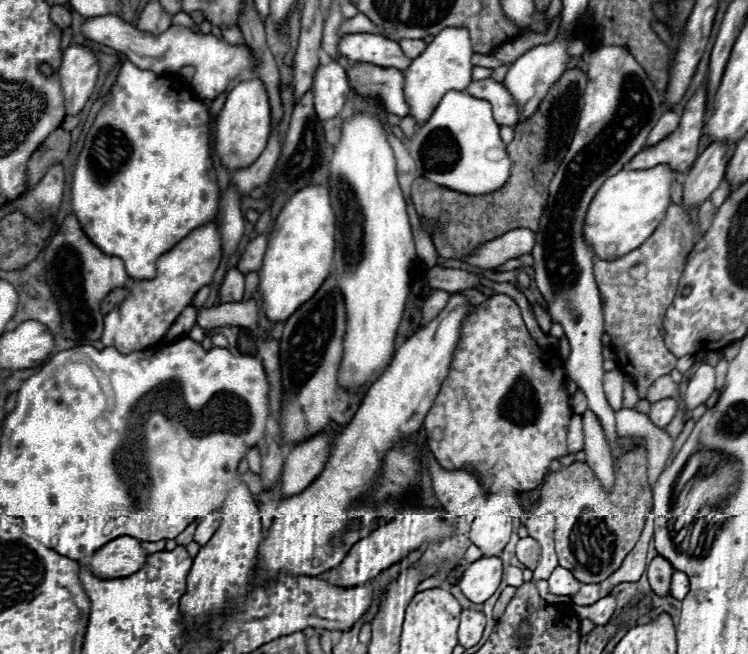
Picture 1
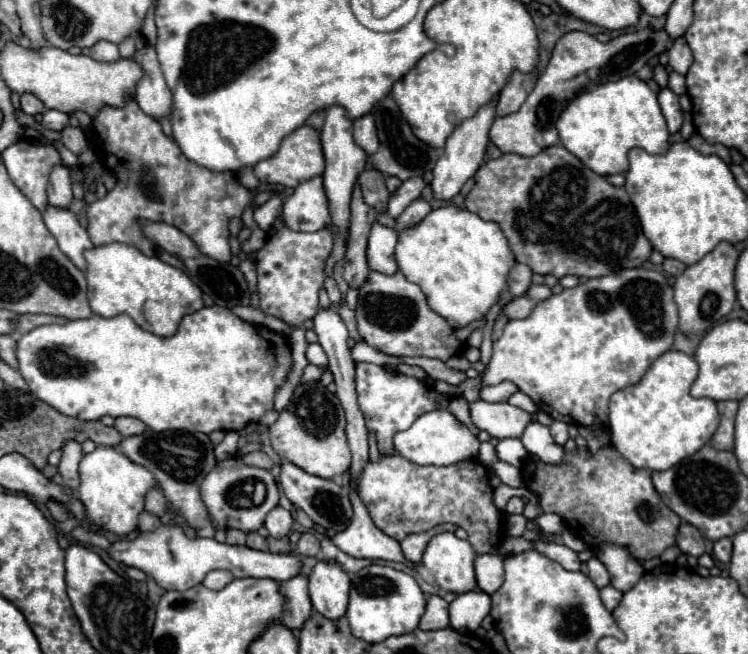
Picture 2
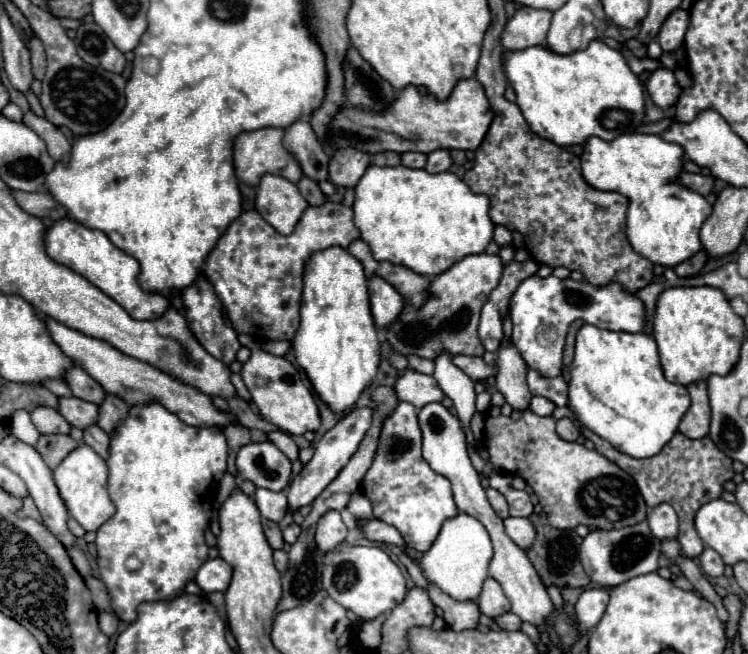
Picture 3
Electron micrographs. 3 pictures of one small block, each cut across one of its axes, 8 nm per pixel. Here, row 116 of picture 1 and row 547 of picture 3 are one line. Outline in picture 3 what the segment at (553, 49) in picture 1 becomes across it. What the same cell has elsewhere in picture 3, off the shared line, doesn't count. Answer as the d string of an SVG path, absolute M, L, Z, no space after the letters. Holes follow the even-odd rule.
M506 518L504 530L512 538L512 542L522 550L528 550L536 538L536 530L528 518Z

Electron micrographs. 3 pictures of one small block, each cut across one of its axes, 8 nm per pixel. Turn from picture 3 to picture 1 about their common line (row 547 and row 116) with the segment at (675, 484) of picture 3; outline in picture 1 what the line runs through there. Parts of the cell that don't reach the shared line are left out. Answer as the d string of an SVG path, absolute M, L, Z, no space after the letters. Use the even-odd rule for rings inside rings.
M704 84L702 88L698 88L698 90L694 92L694 96L688 100L688 104L684 106L684 114L682 114L682 118L680 118L680 126L678 126L668 138L660 140L656 146L652 146L652 148L648 148L648 150L640 150L640 152L630 160L628 168L632 168L632 170L646 170L646 168L654 168L654 166L658 166L658 164L666 164L666 166L670 166L670 168L672 168L674 172L678 172L678 174L686 172L686 170L694 164L694 160L696 160L696 156L698 156L698 140L700 140L700 136L702 136L704 110L706 110L706 84Z

